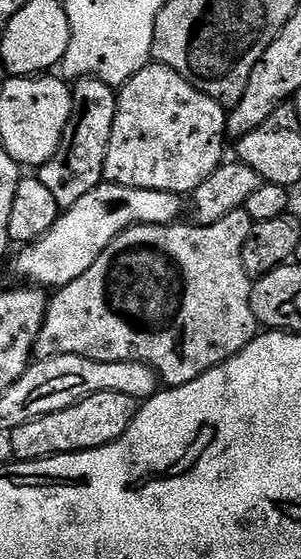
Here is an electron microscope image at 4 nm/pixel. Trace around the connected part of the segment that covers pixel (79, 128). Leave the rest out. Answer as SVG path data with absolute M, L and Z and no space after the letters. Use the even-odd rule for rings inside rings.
M84 75L82 79L74 80L71 87L71 116L65 125L61 145L57 145L57 153L53 153L53 157L49 157L49 161L45 161L45 165L37 171L41 185L46 185L51 190L60 209L77 205L77 201L81 201L85 193L97 189L100 183L104 182L105 153L109 153L109 137L113 137L113 117L117 117L116 88L92 75Z

